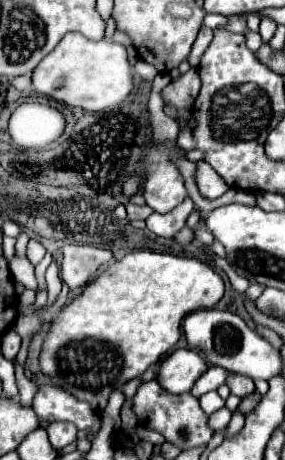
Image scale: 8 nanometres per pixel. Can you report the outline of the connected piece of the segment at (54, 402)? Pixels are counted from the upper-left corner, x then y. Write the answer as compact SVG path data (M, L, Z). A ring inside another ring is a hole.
M54 384L38 386L32 408L40 420L64 420L76 424L78 430L88 430L88 440L92 440L102 426L102 416L94 412L88 402L74 398L68 390L62 390Z

